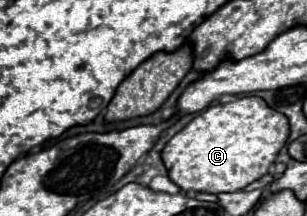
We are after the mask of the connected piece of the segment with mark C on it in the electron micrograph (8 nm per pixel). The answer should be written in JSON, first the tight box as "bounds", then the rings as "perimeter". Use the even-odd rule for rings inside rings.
{"bounds":[162,96,290,192],"perimeter":[[[246,96],[228,104],[208,106],[206,112],[196,116],[186,128],[182,128],[162,150],[162,162],[168,170],[170,180],[184,192],[238,192],[244,190],[254,180],[268,174],[270,166],[276,162],[280,148],[286,144],[290,136],[288,118],[276,110],[272,110],[262,98]]]}

